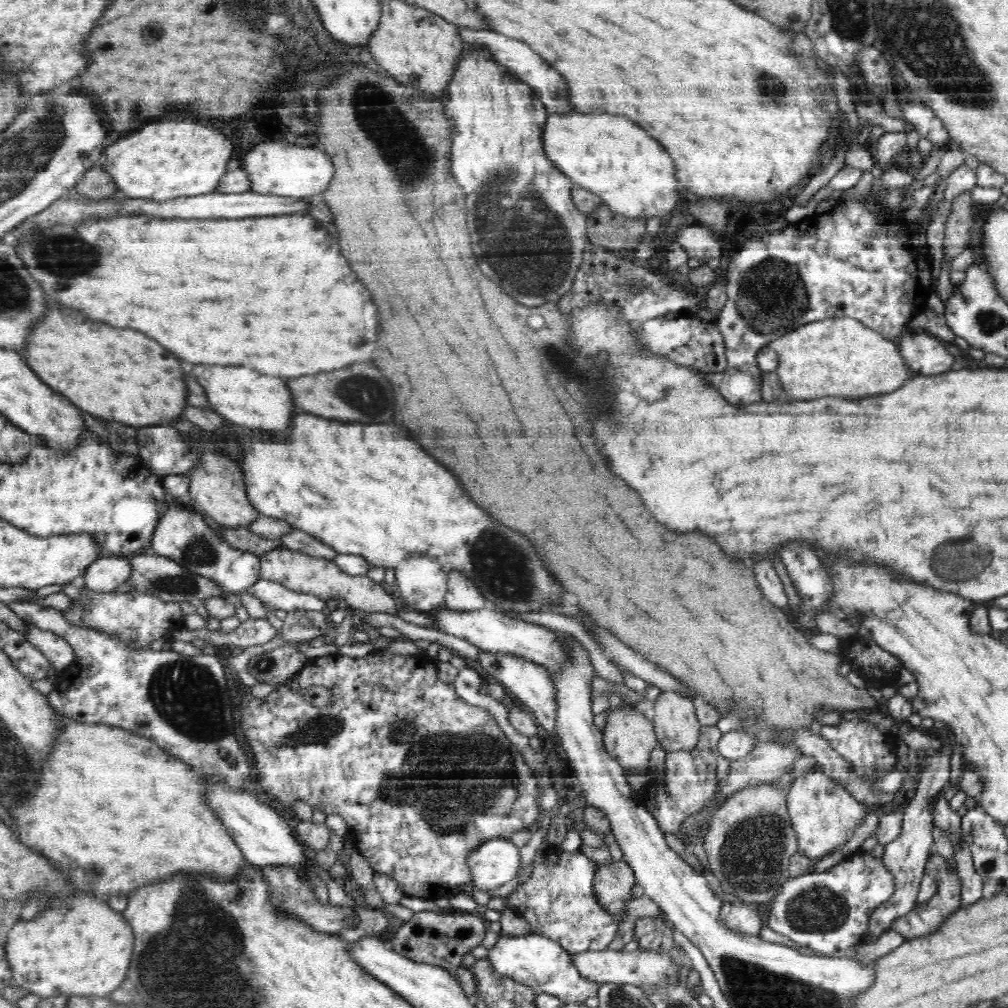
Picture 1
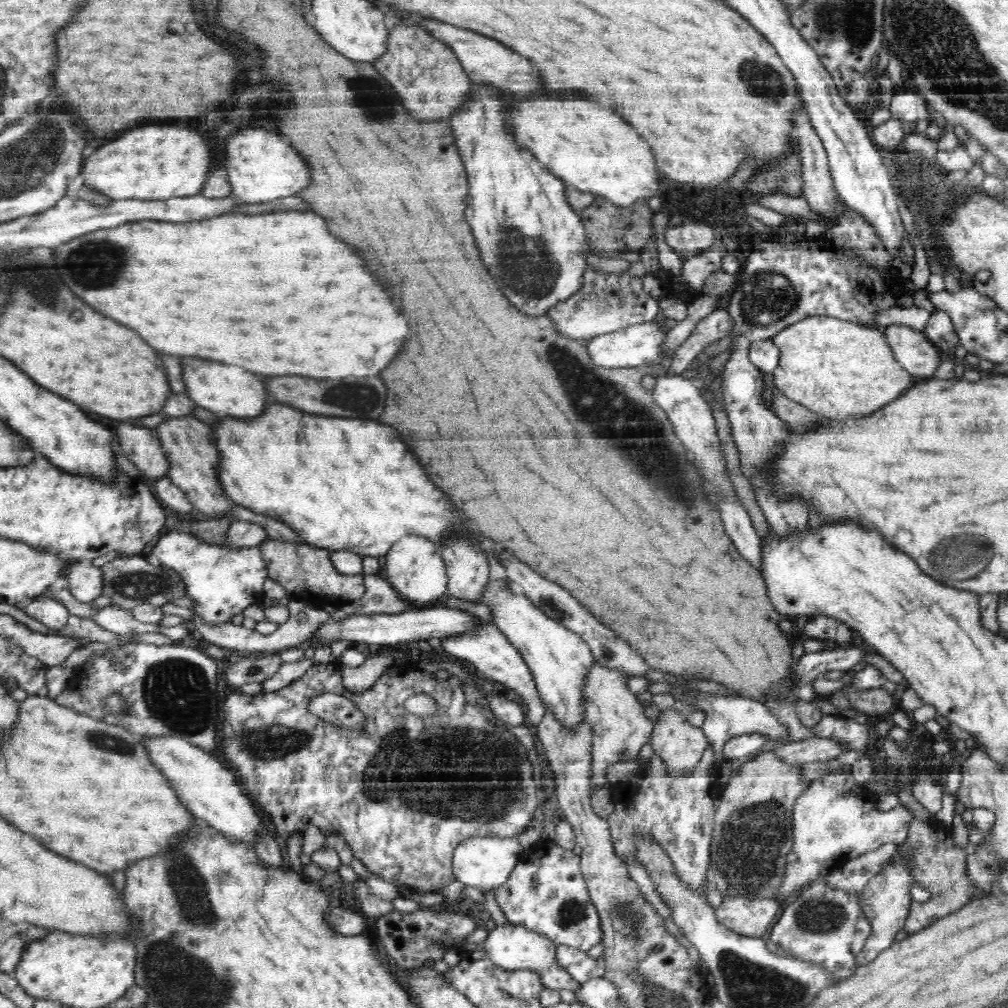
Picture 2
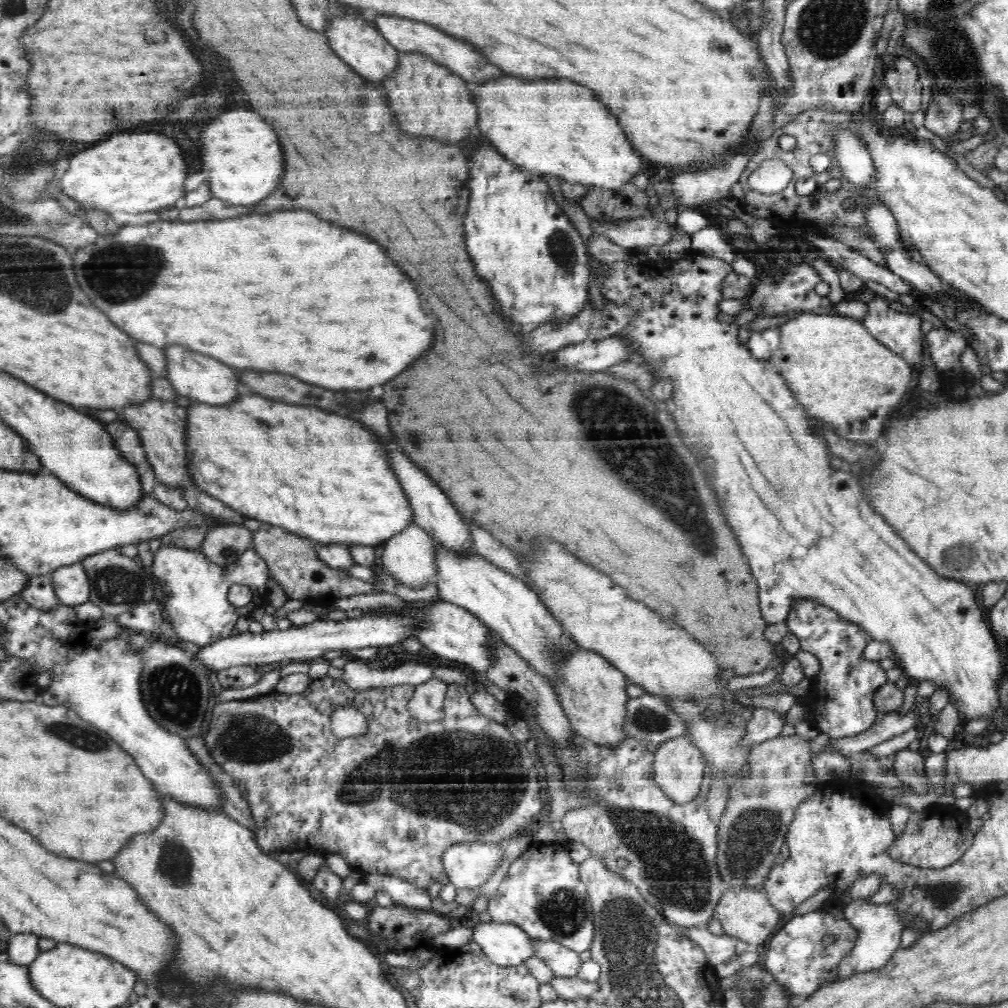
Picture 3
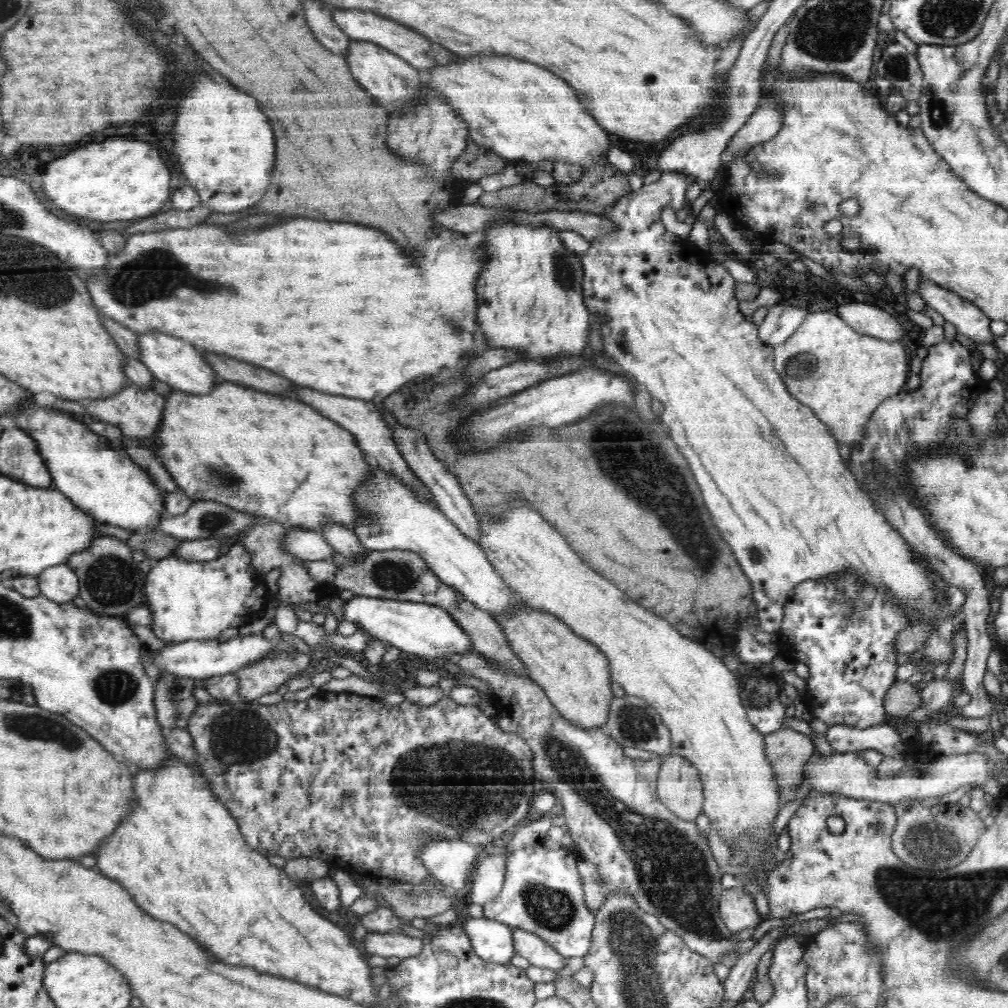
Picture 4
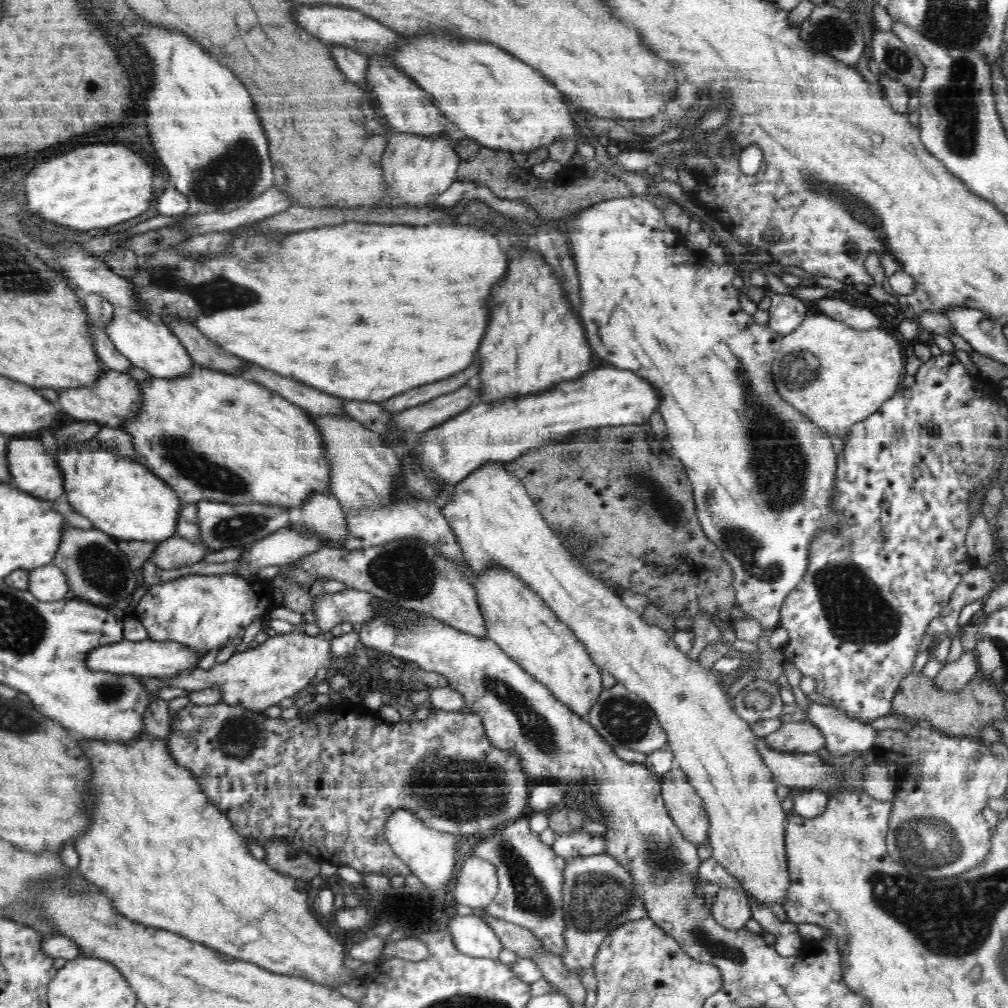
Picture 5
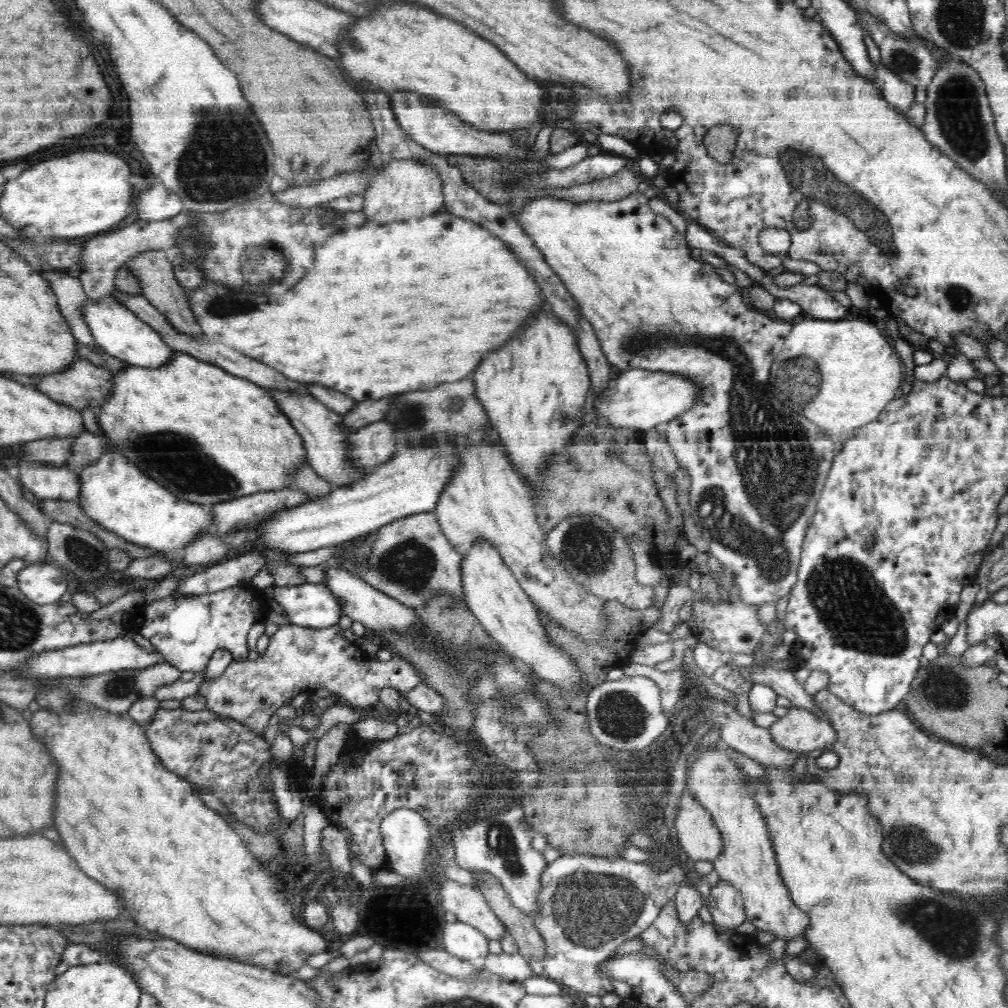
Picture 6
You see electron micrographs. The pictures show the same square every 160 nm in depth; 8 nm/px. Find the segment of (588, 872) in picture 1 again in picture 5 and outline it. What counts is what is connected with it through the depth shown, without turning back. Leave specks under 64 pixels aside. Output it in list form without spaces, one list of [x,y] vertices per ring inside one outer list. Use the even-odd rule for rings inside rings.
[[[530,814],[513,820],[508,829],[500,829],[472,850],[469,864],[488,860],[496,867],[498,888],[494,900],[484,908],[484,914],[498,917],[532,931],[546,950],[564,954],[568,916],[562,910],[563,868],[567,859],[559,857],[552,846],[546,846],[530,831]]]

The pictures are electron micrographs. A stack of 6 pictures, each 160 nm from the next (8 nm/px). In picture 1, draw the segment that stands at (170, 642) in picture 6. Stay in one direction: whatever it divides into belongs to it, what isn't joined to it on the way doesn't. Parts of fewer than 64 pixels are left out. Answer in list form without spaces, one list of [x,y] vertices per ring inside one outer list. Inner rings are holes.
[[[177,501],[177,505],[172,503],[161,516],[152,534],[154,554],[174,560],[178,565],[183,565],[184,569],[190,570],[191,574],[212,580],[228,597],[248,593],[248,588],[261,579],[259,558],[252,552],[232,548],[204,521],[202,513],[204,515],[205,511],[189,504],[189,501]]]

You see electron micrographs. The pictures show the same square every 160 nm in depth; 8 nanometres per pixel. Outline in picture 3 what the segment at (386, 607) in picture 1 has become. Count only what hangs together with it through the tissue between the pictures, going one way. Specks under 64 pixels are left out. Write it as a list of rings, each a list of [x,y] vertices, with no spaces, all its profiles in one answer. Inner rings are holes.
[[[246,519],[241,522],[241,525],[252,533],[253,548],[266,562],[270,578],[284,589],[288,600],[298,599],[304,603],[321,605],[326,608],[332,606],[338,599],[385,592],[396,595],[406,603],[441,601],[438,588],[434,583],[428,583],[428,586],[416,586],[416,588],[403,587],[403,584],[396,578],[392,578],[389,572],[383,569],[383,566],[374,567],[378,574],[376,582],[368,583],[364,580],[358,580],[320,561],[317,555],[318,544],[312,539],[305,539],[282,527],[265,525],[256,519]]]

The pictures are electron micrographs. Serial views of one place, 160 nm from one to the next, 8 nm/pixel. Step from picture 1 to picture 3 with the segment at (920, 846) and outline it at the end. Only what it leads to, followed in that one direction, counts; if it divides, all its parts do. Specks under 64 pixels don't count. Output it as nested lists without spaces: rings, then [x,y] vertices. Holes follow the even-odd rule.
[[[858,897],[857,900],[850,902],[845,907],[846,919],[850,919],[852,925],[856,929],[860,929],[860,936],[850,954],[842,960],[840,974],[838,974],[838,978],[831,980],[832,983],[844,980],[845,977],[850,977],[854,973],[868,972],[869,969],[880,969],[889,960],[889,957],[897,949],[900,949],[903,923],[899,919],[898,907],[892,902],[874,905],[869,900],[870,897]]]

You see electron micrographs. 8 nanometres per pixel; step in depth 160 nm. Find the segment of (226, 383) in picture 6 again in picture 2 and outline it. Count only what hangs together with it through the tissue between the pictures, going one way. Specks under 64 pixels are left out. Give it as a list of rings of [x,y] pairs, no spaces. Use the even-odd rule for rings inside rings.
[[[272,404],[272,408],[268,408],[268,416],[264,416],[264,420],[236,420],[236,418],[226,417],[221,419],[212,429],[216,432],[215,447],[219,452],[216,474],[224,494],[230,497],[236,506],[249,508],[252,512],[283,522],[295,530],[304,543],[329,551],[350,551],[361,557],[379,557],[386,556],[398,540],[408,535],[423,536],[431,542],[438,542],[438,540],[442,540],[442,536],[446,538],[448,532],[456,532],[456,530],[468,532],[470,530],[470,520],[464,516],[458,516],[457,506],[452,503],[450,497],[446,498],[440,492],[440,488],[434,483],[434,479],[424,471],[420,460],[416,459],[414,453],[408,454],[406,452],[408,445],[404,446],[405,441],[401,439],[397,430],[391,425],[373,420],[340,420],[340,418],[330,418],[330,416],[312,416],[312,414],[292,410],[288,406]]]

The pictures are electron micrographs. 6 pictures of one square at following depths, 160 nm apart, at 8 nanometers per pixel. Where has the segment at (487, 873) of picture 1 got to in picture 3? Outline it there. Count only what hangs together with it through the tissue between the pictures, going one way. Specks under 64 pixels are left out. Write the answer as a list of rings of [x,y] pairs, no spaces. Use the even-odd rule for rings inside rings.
[[[469,841],[453,844],[443,854],[443,867],[455,888],[472,888],[484,884],[503,857],[501,843]]]

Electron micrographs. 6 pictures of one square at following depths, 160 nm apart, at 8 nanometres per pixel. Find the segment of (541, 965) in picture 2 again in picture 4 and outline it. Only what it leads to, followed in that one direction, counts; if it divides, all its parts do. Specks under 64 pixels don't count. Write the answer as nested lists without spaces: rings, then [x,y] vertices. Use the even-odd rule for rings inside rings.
[[[486,917],[471,918],[463,929],[471,940],[475,953],[491,963],[508,963],[515,955],[512,927]]]

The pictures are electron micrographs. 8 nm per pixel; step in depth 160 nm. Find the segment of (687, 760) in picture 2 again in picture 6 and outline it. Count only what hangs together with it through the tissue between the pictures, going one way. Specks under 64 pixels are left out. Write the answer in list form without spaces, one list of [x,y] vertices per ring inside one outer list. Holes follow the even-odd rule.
[[[687,789],[679,799],[675,828],[682,853],[690,863],[716,860],[721,852],[721,833],[711,814]]]

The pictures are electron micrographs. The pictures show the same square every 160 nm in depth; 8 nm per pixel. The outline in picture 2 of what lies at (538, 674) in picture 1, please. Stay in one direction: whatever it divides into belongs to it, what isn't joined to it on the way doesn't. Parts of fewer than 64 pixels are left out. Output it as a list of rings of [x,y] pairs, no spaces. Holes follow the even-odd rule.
[[[485,622],[485,626],[478,631],[467,633],[462,636],[452,636],[451,639],[442,639],[442,648],[456,656],[456,658],[464,659],[474,664],[474,668],[488,677],[487,680],[494,682],[502,690],[514,690],[526,704],[528,711],[525,720],[538,724],[542,717],[546,716],[547,707],[544,705],[539,695],[535,680],[532,676],[530,667],[524,662],[522,655],[517,651],[517,648],[508,641],[508,638],[498,630],[491,622]]]

